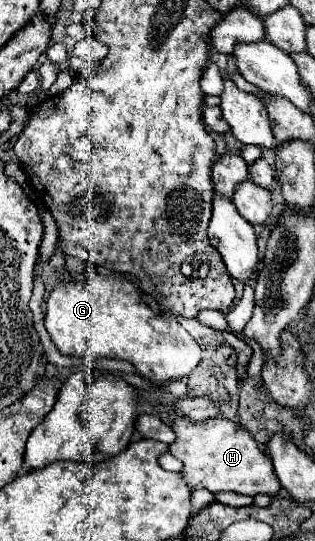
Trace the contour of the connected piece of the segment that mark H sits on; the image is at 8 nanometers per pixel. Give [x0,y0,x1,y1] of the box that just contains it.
[169,417,281,497]

